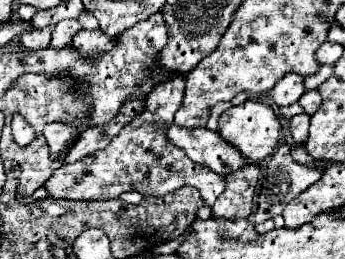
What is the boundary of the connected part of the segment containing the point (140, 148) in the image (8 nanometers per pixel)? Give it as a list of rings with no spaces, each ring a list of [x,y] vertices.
[[[175,78],[163,86],[155,86],[145,98],[145,108],[117,134],[117,138],[101,152],[89,154],[79,162],[61,166],[47,180],[45,188],[53,198],[71,200],[109,200],[123,192],[141,192],[143,196],[165,196],[181,186],[193,186],[201,192],[205,206],[213,206],[225,190],[225,180],[203,164],[195,164],[177,146],[167,140],[167,130],[173,124],[173,114],[183,102],[185,78]]]

